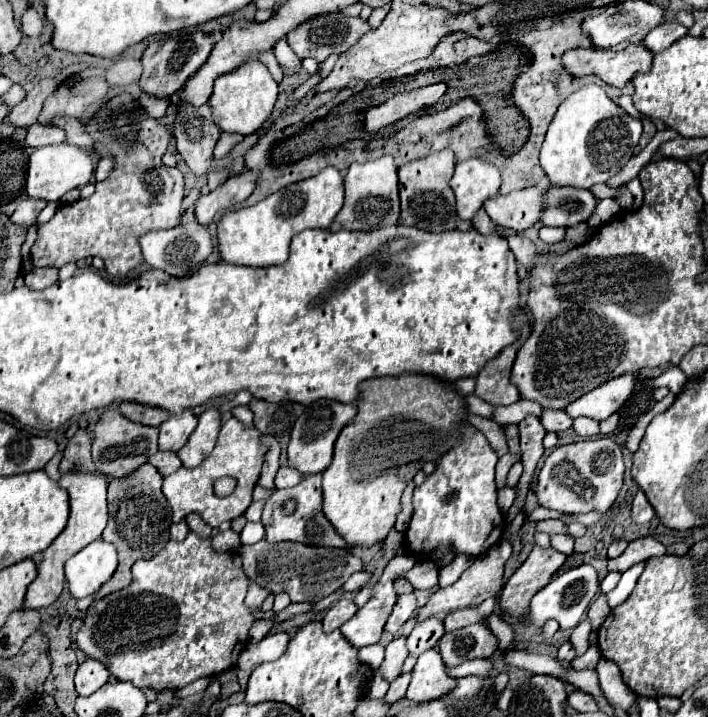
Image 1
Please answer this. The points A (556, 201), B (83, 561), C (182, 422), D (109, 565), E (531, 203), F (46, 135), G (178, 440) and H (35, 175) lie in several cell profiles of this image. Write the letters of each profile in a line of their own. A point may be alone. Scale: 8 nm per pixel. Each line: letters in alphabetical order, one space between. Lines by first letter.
A
B D
C G
E
F
H

